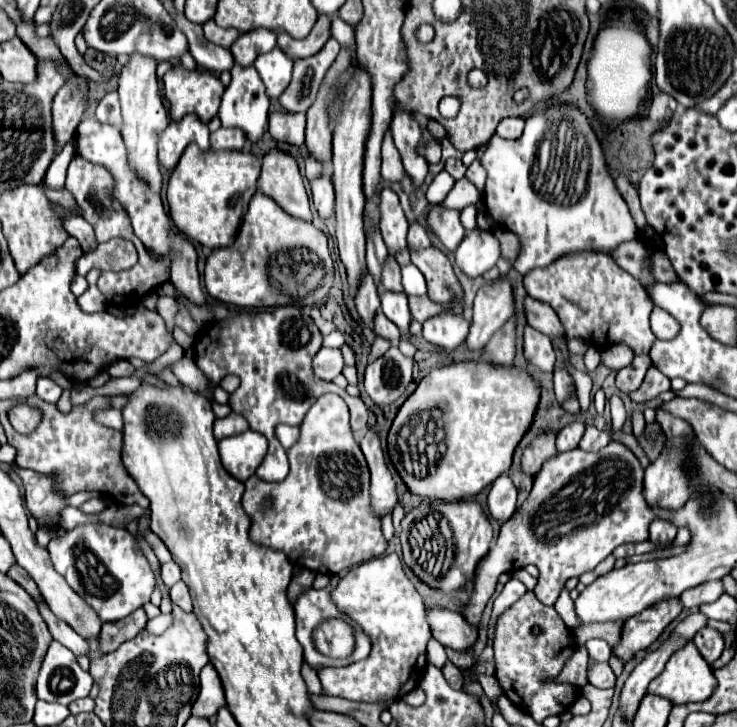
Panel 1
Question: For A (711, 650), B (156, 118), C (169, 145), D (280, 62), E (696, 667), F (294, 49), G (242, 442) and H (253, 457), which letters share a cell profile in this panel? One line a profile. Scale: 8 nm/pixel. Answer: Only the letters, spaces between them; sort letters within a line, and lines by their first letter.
A
B
C
D
E
F
G H

